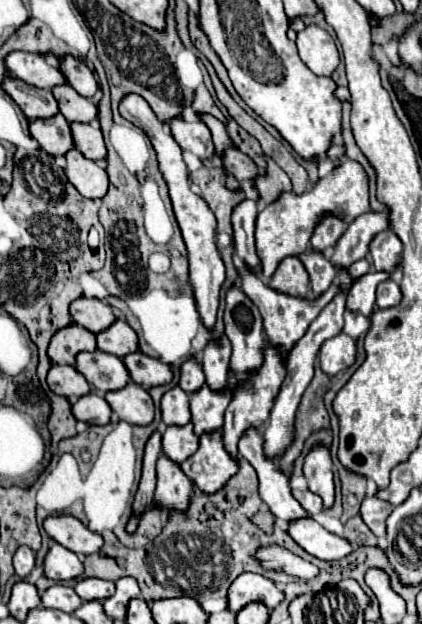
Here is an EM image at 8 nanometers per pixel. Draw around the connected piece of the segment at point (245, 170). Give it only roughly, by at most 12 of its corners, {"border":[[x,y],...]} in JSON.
{"border":[[226,148],[224,168],[238,180],[256,180],[260,168],[236,148]]}

